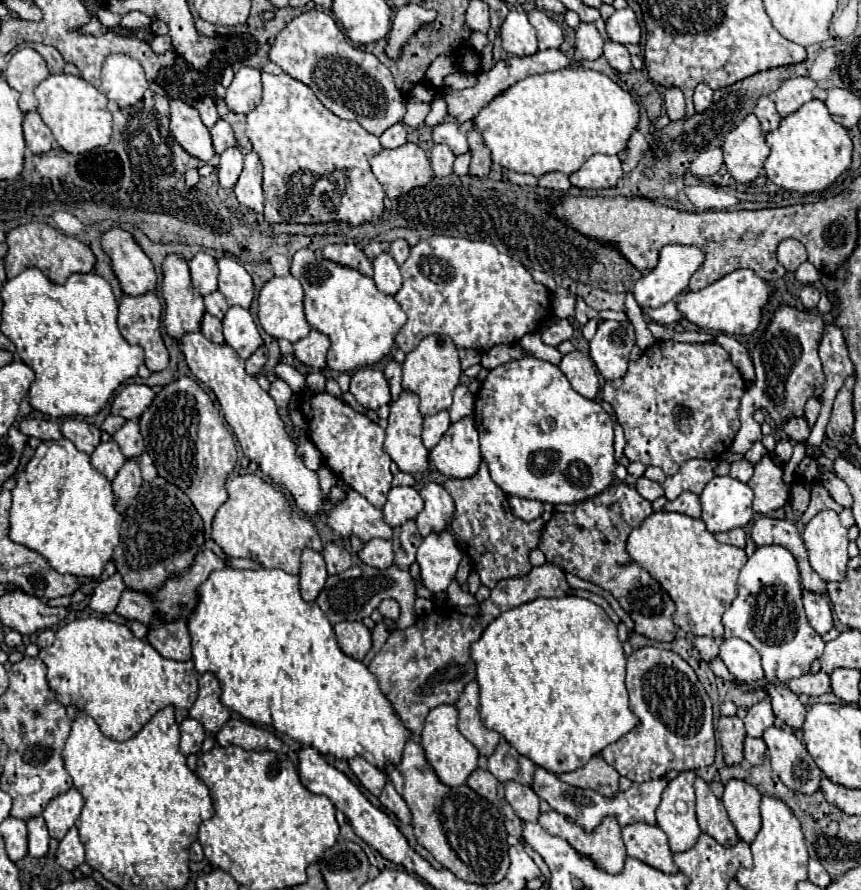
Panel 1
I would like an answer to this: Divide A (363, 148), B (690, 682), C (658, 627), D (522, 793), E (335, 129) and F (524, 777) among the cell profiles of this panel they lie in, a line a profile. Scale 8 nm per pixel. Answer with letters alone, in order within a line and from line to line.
A E
B
C
D
F

